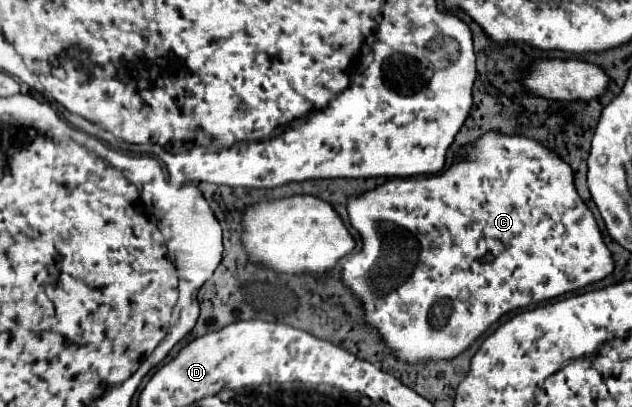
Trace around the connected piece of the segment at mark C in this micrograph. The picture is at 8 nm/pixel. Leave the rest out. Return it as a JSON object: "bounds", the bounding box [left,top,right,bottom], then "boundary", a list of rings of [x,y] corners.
{"bounds":[333,131,615,365],"boundary":[[[489,131],[475,143],[461,147],[455,153],[451,167],[445,169],[443,173],[437,173],[431,177],[389,179],[387,183],[383,183],[371,191],[365,191],[359,197],[351,197],[347,201],[347,213],[349,213],[351,227],[355,231],[359,231],[359,235],[363,239],[363,247],[361,247],[361,251],[351,253],[343,261],[339,261],[339,271],[335,267],[333,275],[335,277],[339,275],[341,283],[353,293],[353,297],[357,297],[361,301],[365,325],[375,329],[379,333],[383,345],[387,349],[391,349],[393,357],[407,365],[417,365],[421,361],[455,359],[505,313],[519,309],[519,307],[527,307],[531,303],[541,303],[545,299],[559,297],[569,291],[577,291],[579,287],[605,279],[615,269],[613,255],[599,233],[597,221],[595,221],[591,209],[583,203],[583,199],[579,197],[579,193],[575,189],[573,169],[569,167],[569,163],[565,163],[553,149],[547,149],[545,145],[541,145],[533,139],[519,137],[519,135],[505,135],[499,131]]]}

